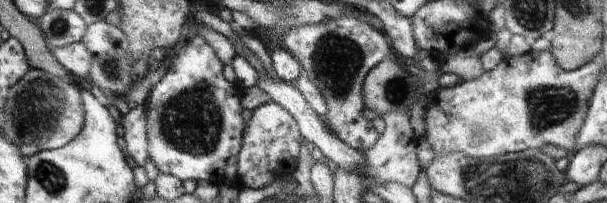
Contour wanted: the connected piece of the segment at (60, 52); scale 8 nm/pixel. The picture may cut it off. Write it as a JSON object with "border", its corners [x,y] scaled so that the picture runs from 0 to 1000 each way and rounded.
{"border":[[[137,207],[119,212],[119,222],[109,222],[107,232],[92,232],[87,241],[87,261],[102,320],[125,374],[129,399],[137,414],[143,399],[155,281]]]}

